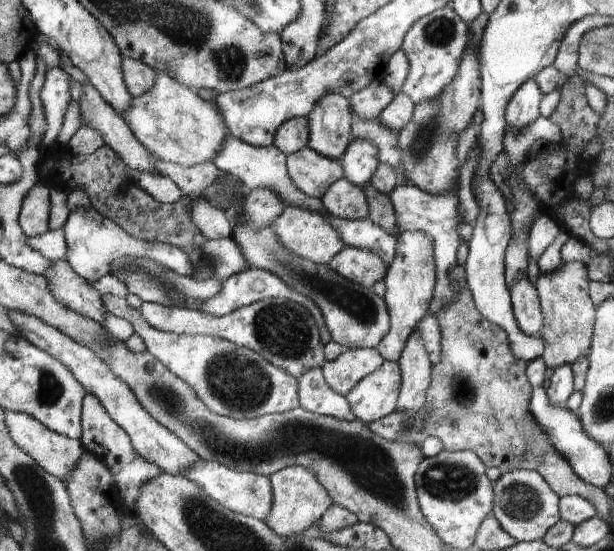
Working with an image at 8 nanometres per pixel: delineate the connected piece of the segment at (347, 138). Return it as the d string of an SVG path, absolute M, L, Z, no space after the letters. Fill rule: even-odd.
M327 93L309 118L309 146L317 153L342 161L353 139L352 105L341 93Z

